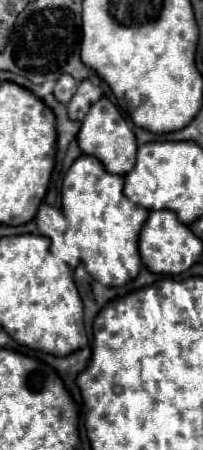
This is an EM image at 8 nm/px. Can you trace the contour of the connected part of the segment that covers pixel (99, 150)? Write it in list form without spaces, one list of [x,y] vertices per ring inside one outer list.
[[[102,97],[98,103],[94,103],[90,107],[90,113],[82,121],[82,129],[78,133],[78,145],[80,145],[82,153],[98,157],[110,173],[126,175],[134,167],[136,149],[138,149],[136,137],[128,125],[128,121],[122,117],[122,113],[116,109],[116,105],[108,97]]]

